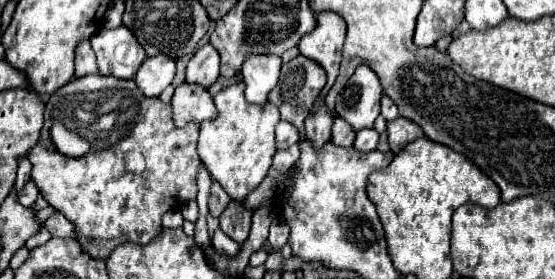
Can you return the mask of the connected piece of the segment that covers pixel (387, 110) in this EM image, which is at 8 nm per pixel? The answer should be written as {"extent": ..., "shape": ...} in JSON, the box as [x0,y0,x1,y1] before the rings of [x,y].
{"extent":[381,95,399,121],"shape":[[[387,95],[381,99],[381,115],[383,115],[387,121],[391,121],[391,119],[395,119],[395,117],[399,115],[397,105],[395,105]]]}

